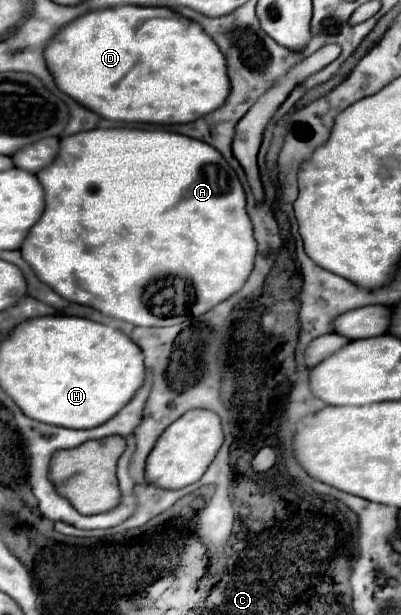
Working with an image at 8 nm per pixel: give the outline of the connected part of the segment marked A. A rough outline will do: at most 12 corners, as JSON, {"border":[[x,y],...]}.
{"border":[[165,130],[61,138],[19,252],[69,302],[173,326],[257,242],[235,170]]}

